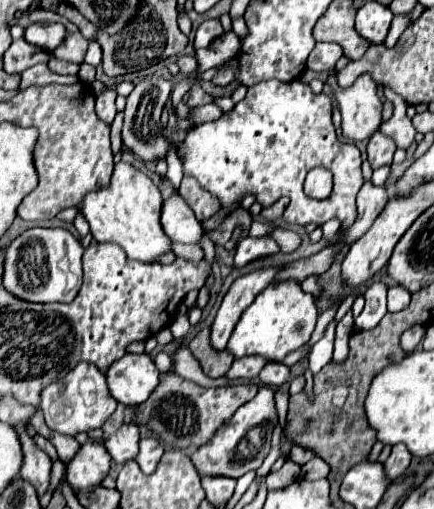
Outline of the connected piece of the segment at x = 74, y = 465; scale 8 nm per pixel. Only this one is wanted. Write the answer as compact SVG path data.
M89 440L77 452L77 456L67 466L67 482L73 490L95 488L109 474L111 456L101 442Z

